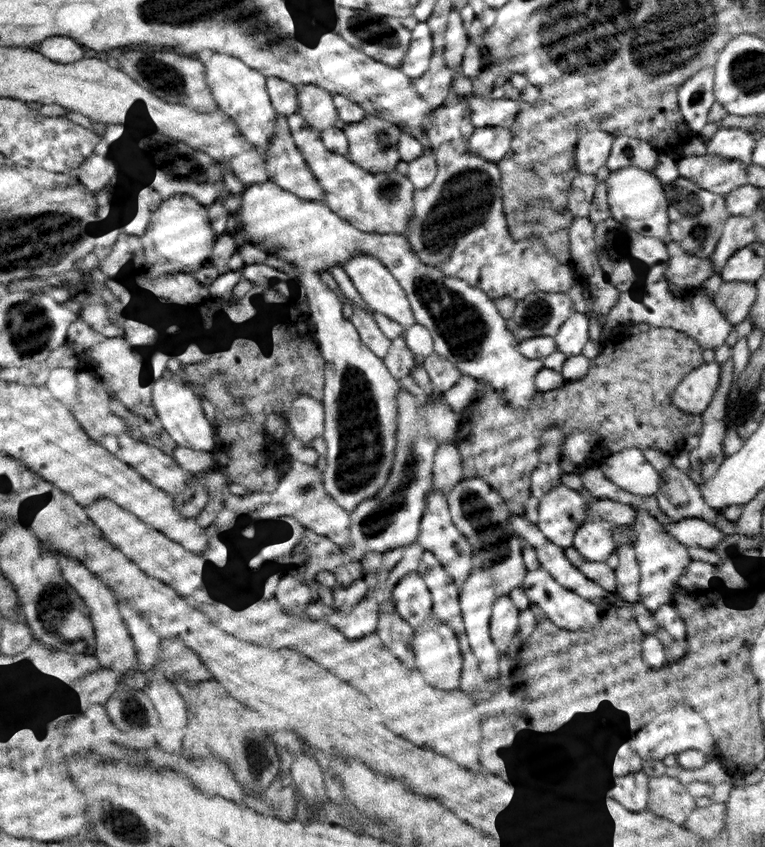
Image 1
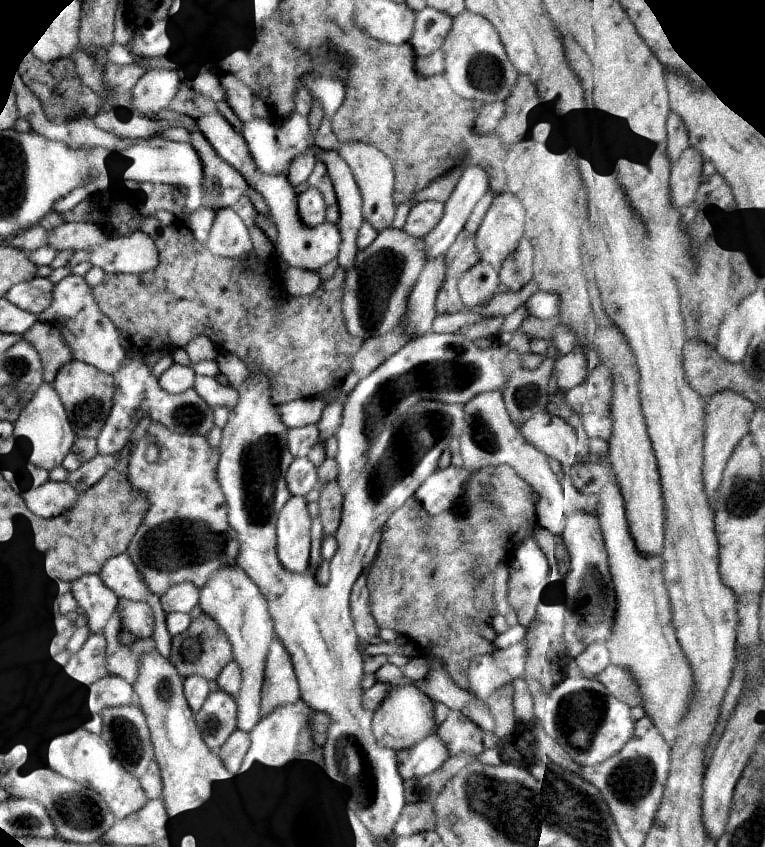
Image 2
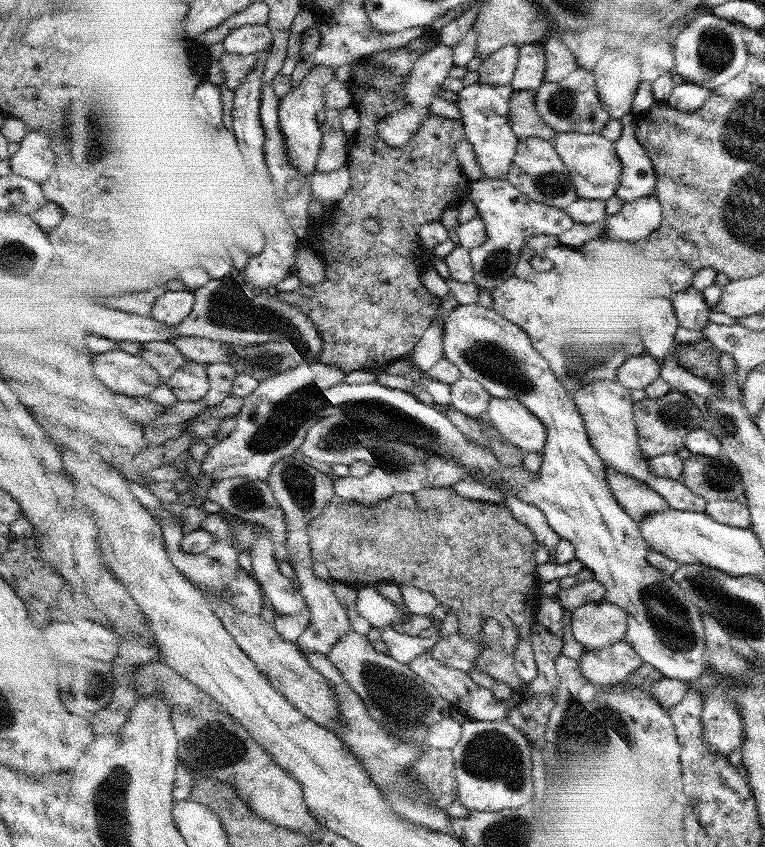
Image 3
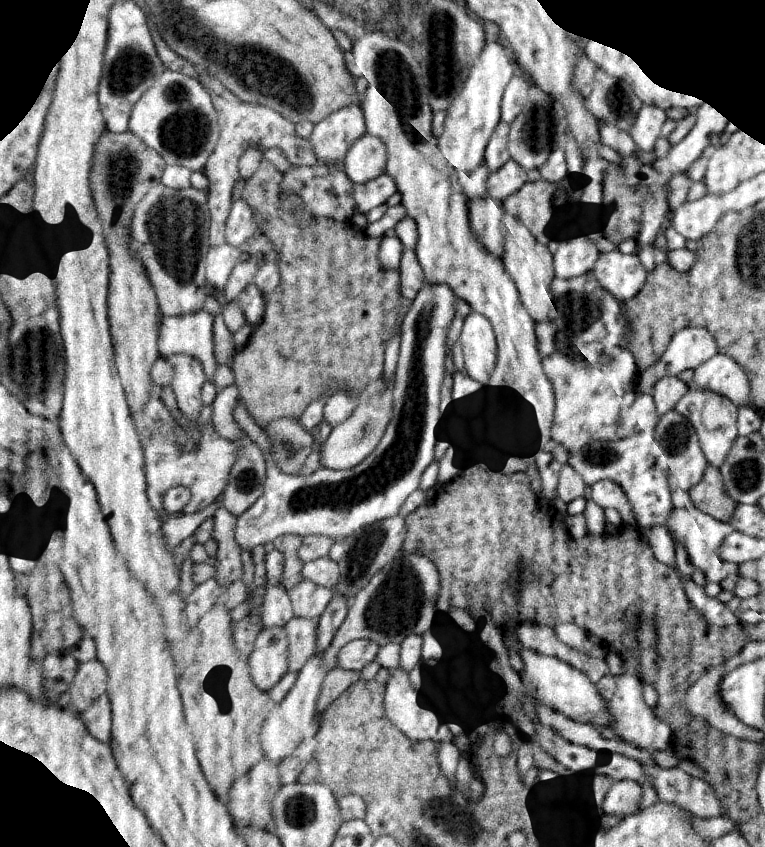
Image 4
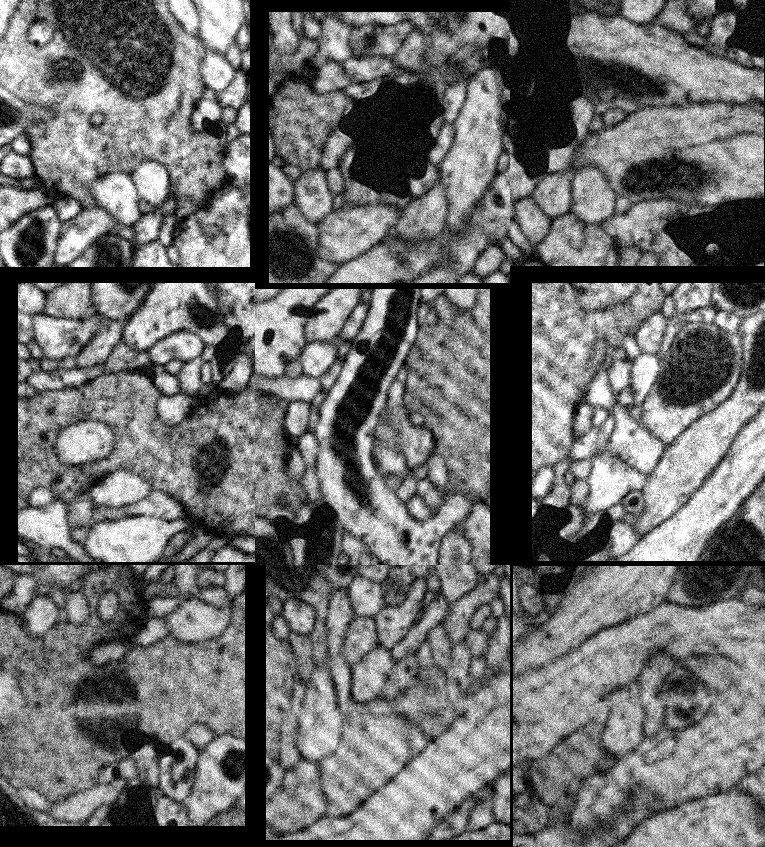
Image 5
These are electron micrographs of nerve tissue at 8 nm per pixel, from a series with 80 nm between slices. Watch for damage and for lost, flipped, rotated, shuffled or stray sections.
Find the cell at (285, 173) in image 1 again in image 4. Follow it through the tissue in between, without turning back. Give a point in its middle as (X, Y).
(489, 224)

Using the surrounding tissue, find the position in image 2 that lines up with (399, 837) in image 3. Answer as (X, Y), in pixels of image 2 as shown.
(701, 692)

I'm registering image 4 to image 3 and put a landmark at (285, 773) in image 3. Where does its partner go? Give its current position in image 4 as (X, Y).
(50, 285)

